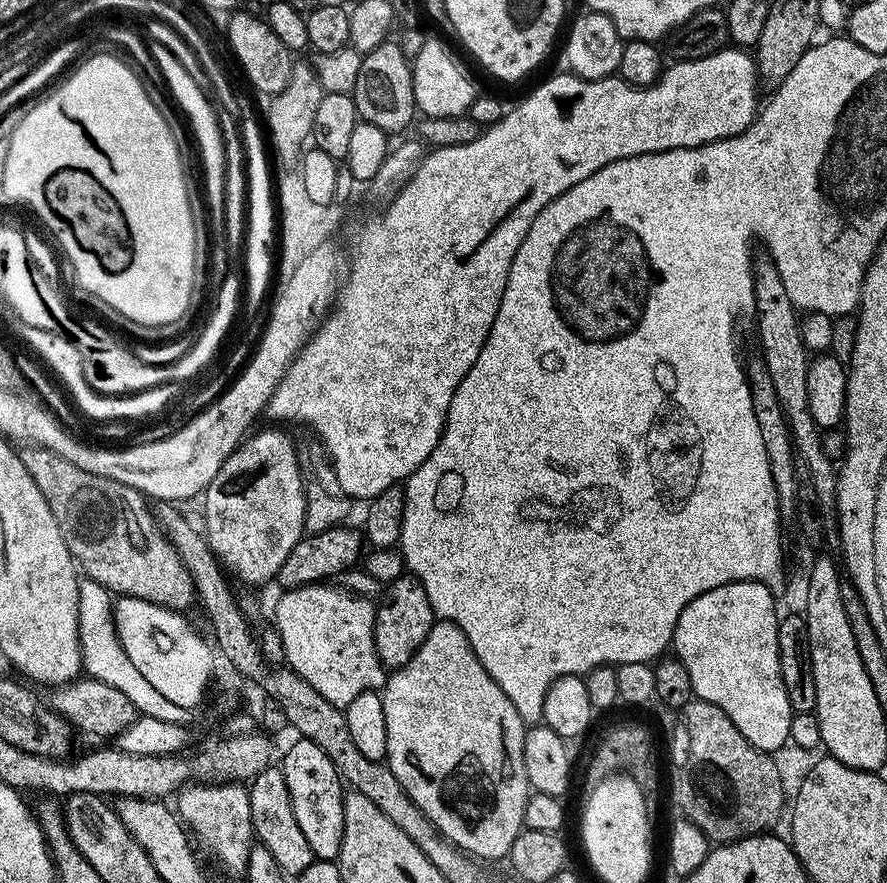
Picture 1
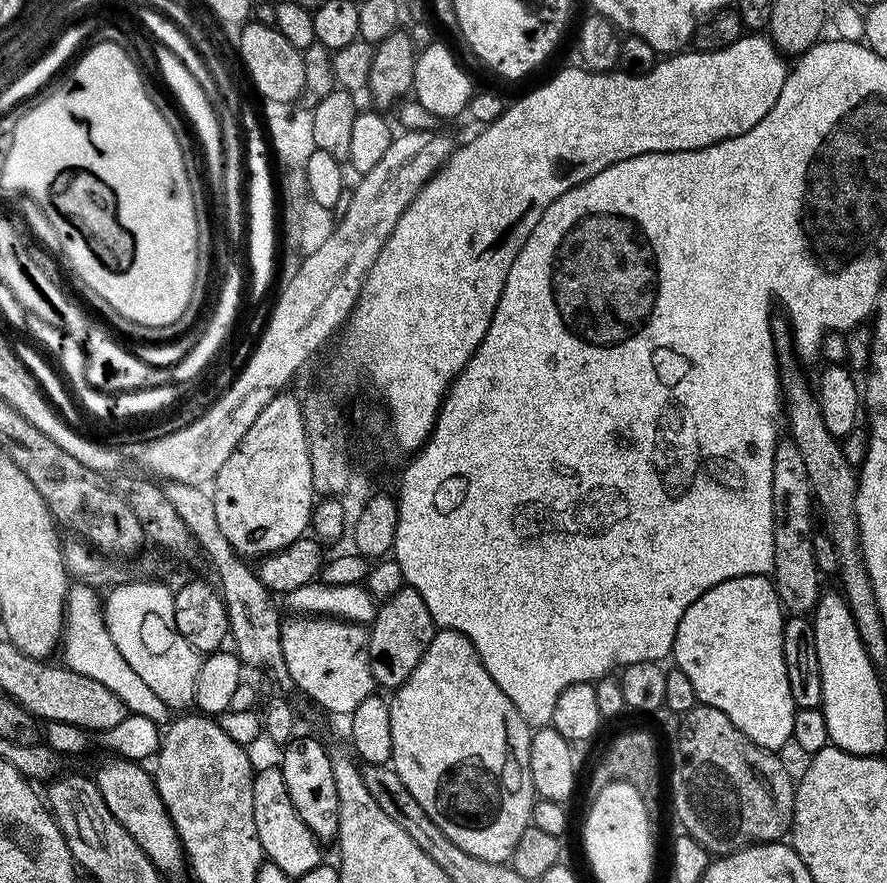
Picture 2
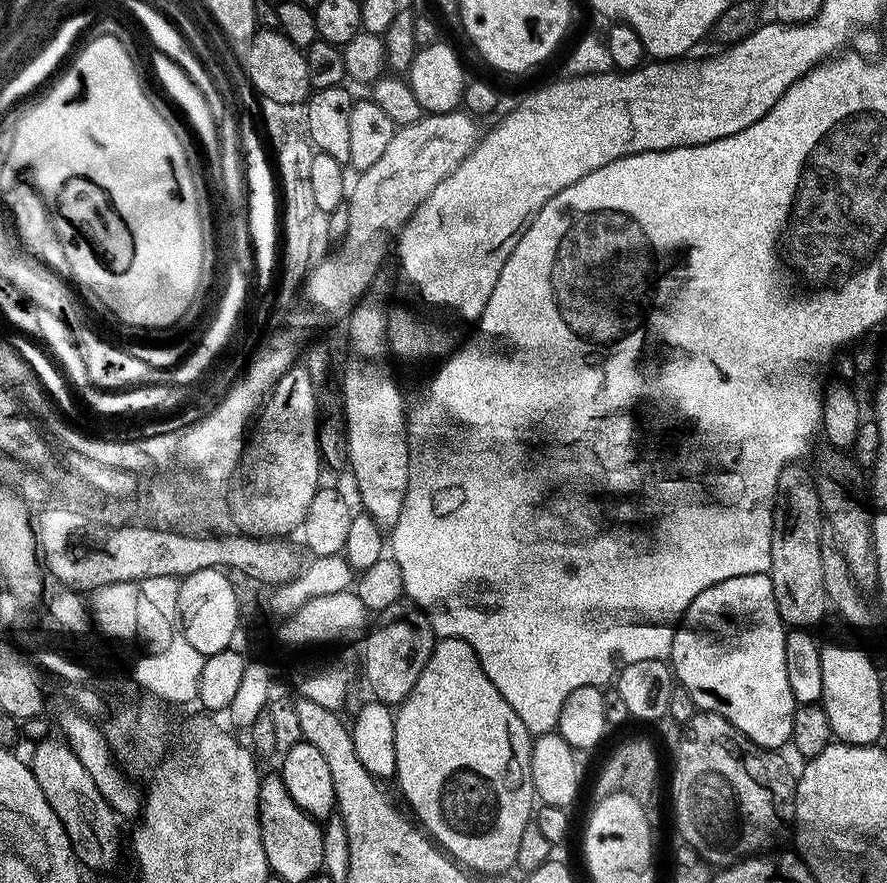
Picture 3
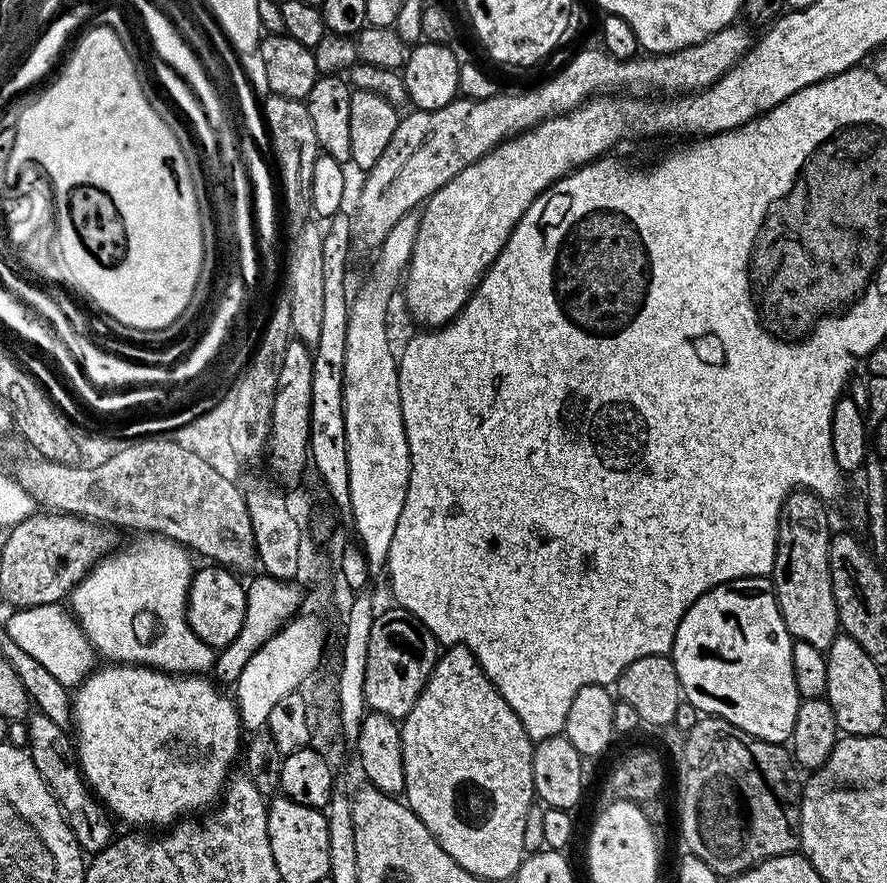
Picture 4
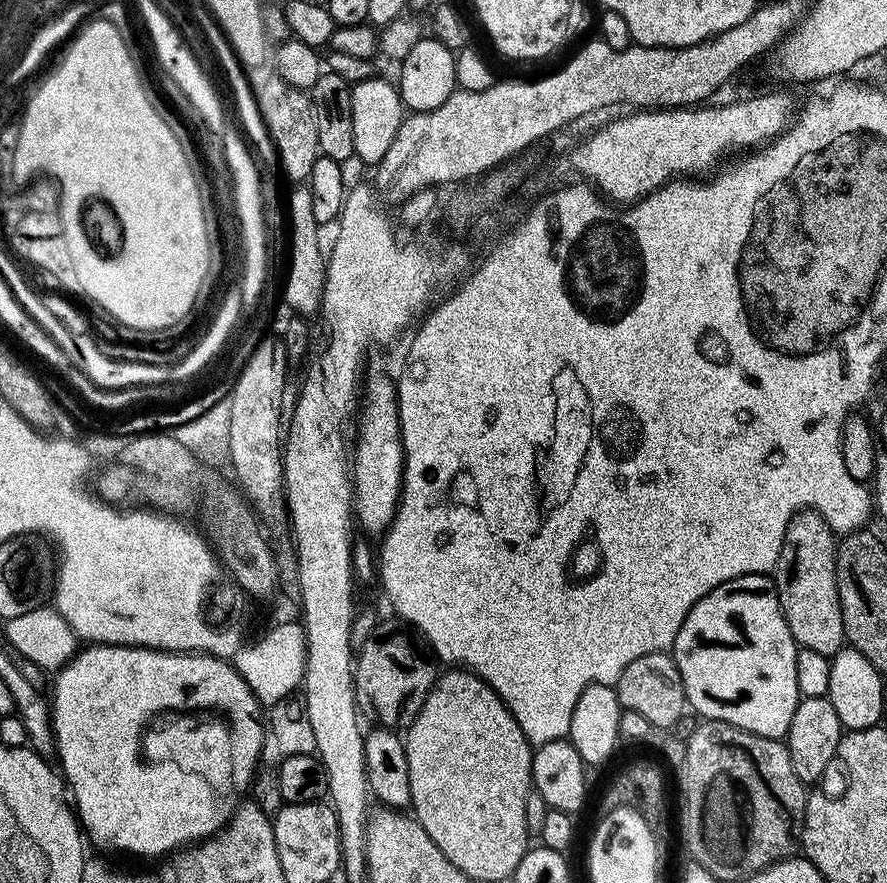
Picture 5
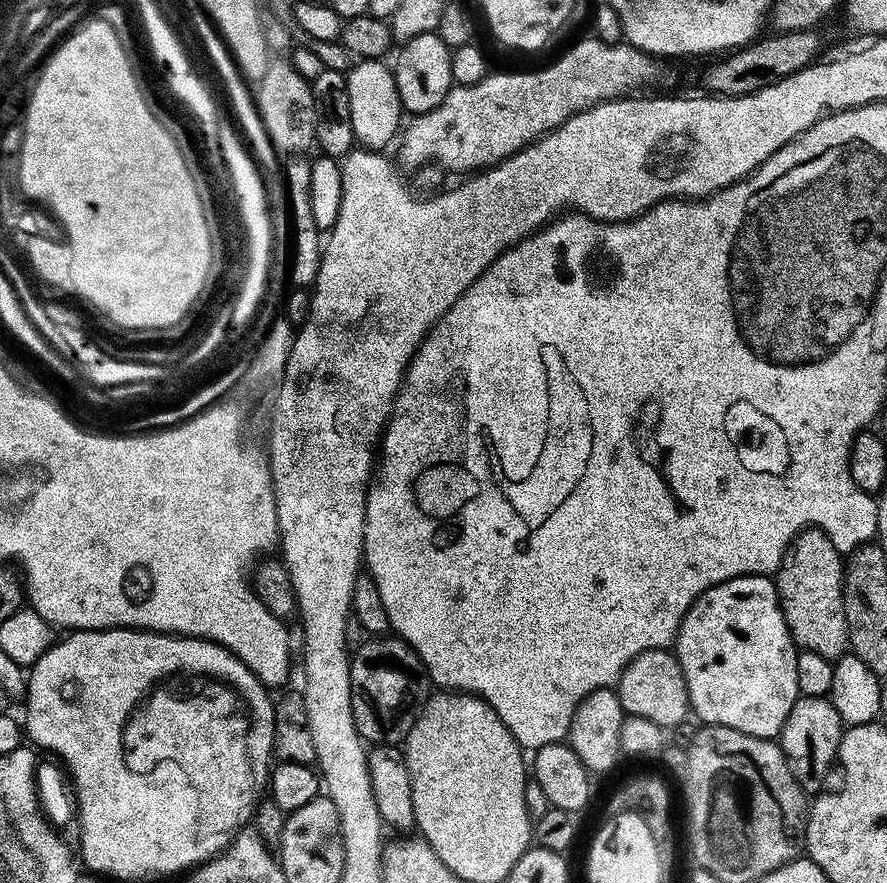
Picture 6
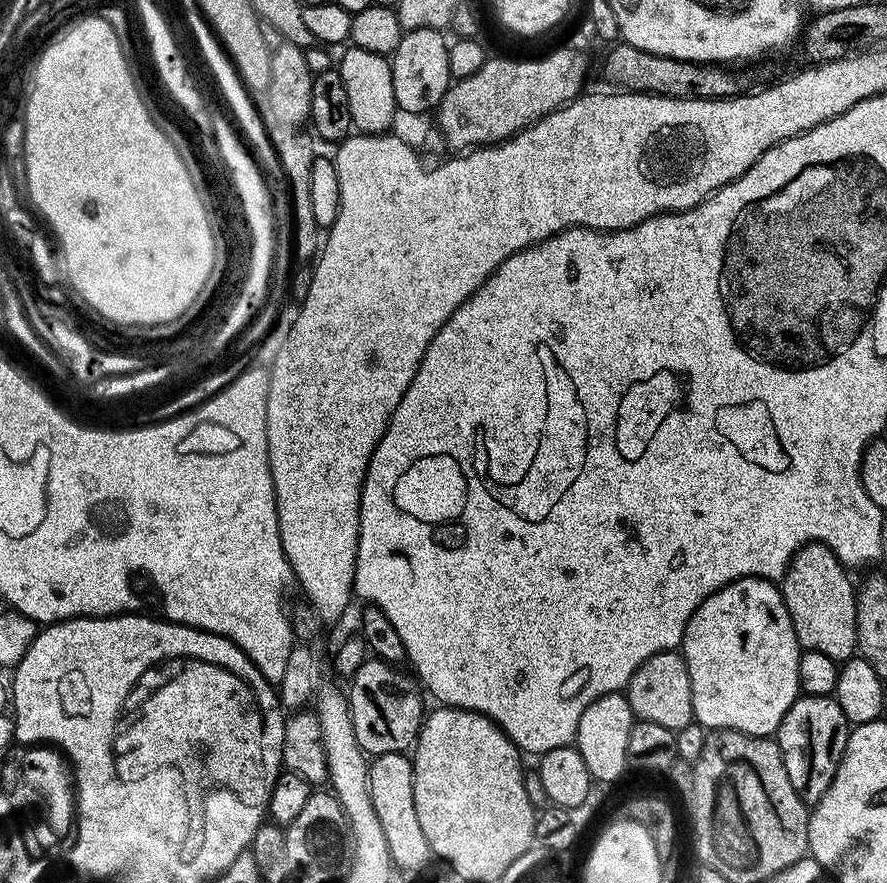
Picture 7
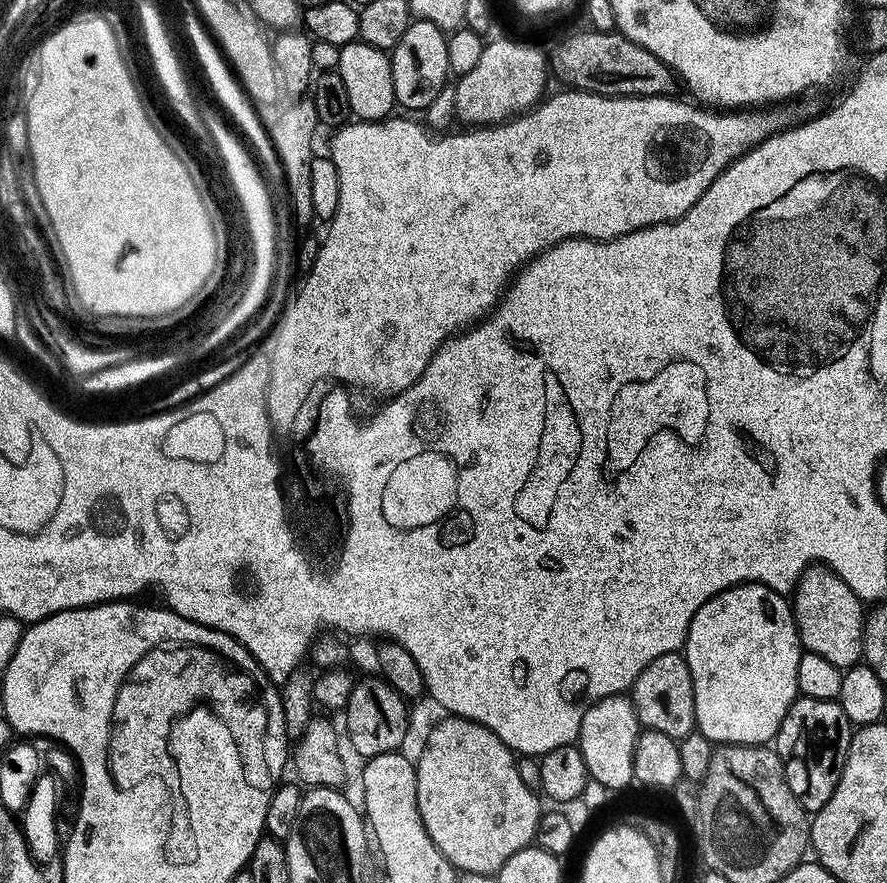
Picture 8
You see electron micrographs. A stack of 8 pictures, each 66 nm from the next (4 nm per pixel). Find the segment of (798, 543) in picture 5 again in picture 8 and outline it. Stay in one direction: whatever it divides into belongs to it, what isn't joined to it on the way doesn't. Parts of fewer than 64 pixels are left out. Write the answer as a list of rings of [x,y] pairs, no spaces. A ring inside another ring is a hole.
[[[823,566],[805,568],[791,593],[790,603],[797,636],[805,651],[829,659],[841,670],[847,670],[863,659],[866,608],[838,574]]]

